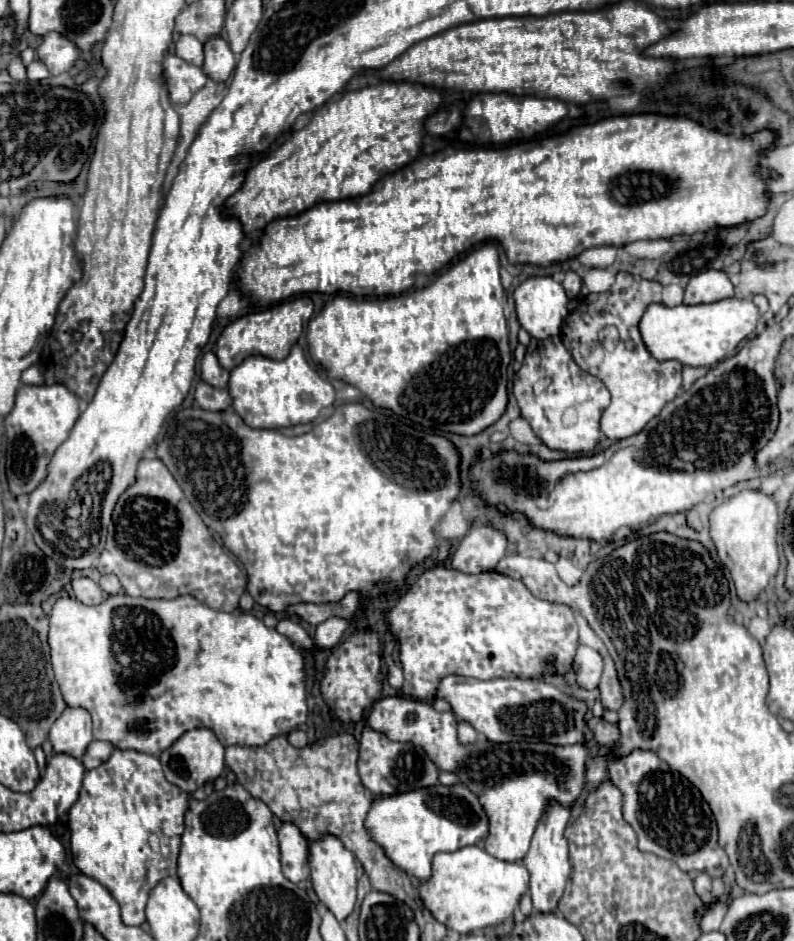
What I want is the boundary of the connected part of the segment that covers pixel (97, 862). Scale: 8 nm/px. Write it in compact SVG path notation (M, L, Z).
M114 749L108 761L86 773L80 797L68 811L72 861L84 875L96 879L114 895L114 899L120 903L122 921L126 925L142 925L146 921L144 907L150 891L164 877L176 873L186 807L188 793L164 779L162 765L154 755Z

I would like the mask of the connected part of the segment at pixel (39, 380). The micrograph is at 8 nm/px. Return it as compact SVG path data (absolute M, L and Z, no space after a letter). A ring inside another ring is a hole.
M32 365L22 373L22 383L26 385L42 385L44 383L44 371L40 365Z

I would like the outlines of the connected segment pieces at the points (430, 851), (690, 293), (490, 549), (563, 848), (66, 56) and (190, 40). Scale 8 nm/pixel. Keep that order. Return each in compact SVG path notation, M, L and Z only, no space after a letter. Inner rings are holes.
M438 783L432 787L406 791L400 795L376 795L366 815L366 829L368 829L370 839L384 849L386 857L398 869L402 869L410 877L414 875L416 879L424 881L432 873L432 857L436 851L458 851L466 845L476 845L488 835L488 819L482 805L478 803L478 797L466 785L458 783L458 785L444 787Z
M704 271L690 279L684 295L686 305L714 303L720 299L734 297L734 285L724 271Z
M480 527L480 529L470 529L466 537L460 541L456 551L452 553L450 565L462 573L482 573L482 571L492 571L496 569L496 563L504 557L506 553L506 537L490 527Z
M548 803L536 831L530 843L530 851L528 855L522 859L522 863L526 865L528 873L530 873L530 895L532 895L532 903L534 903L534 911L538 913L550 913L556 911L558 901L564 893L566 881L570 877L570 863L568 863L568 841L564 839L564 829L568 825L570 819L570 809L568 807L560 807L560 803Z
M52 31L44 35L42 45L36 49L38 59L46 63L52 75L60 75L72 69L74 61L80 57L80 49L64 35Z
M180 35L180 39L176 41L174 49L176 49L176 55L180 59L184 59L186 63L202 67L204 51L202 51L202 43L196 37L192 37L192 35Z

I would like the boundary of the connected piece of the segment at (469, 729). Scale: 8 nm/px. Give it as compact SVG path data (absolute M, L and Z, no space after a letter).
M460 723L458 725L458 739L460 743L474 743L478 737L476 729L470 725L470 723Z

